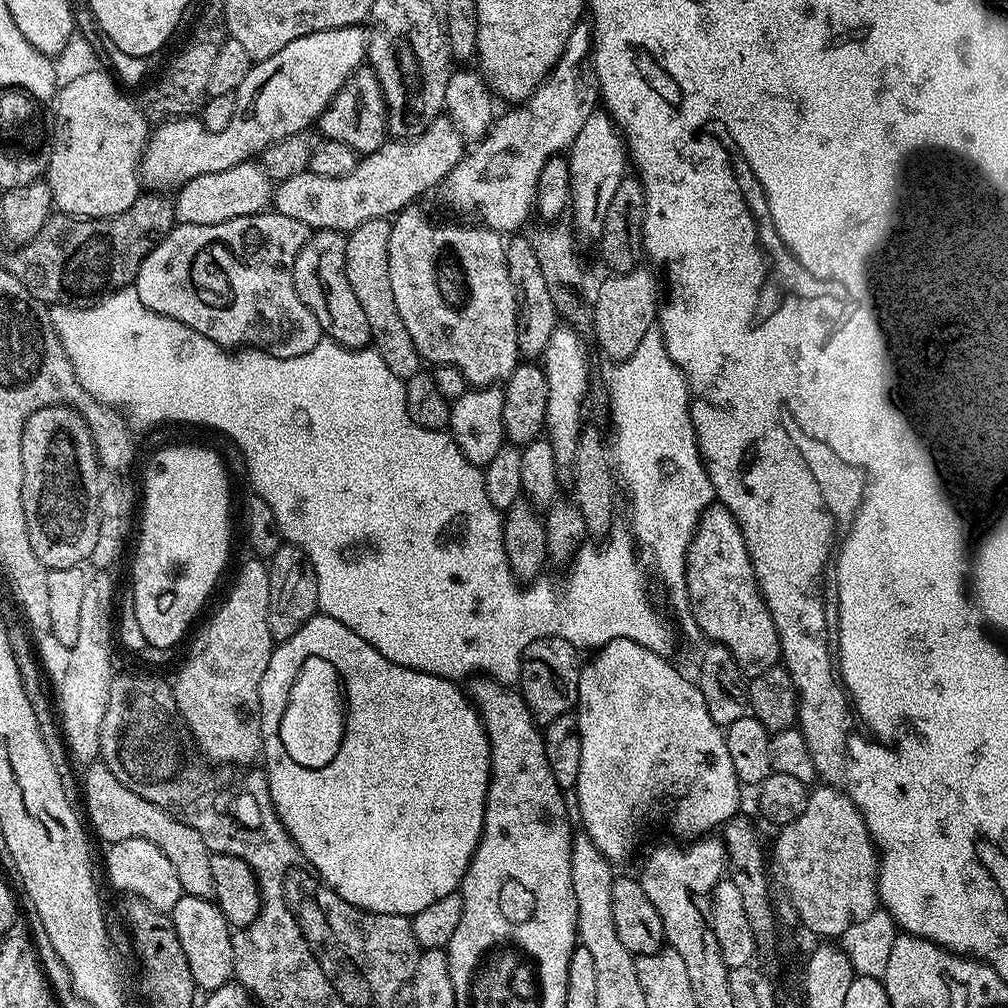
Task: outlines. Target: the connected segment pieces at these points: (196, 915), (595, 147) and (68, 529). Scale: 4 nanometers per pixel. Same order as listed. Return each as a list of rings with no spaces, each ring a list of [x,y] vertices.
[[[182,895],[174,902],[170,913],[172,925],[178,934],[178,942],[182,942],[182,954],[186,954],[186,962],[190,964],[190,974],[194,974],[197,989],[210,993],[215,988],[229,983],[233,979],[232,970],[232,932],[226,917],[215,899],[207,900],[197,896]]]
[[[605,109],[592,111],[582,130],[578,130],[578,138],[574,138],[572,147],[567,149],[570,190],[571,227],[581,241],[599,241],[602,226],[606,218],[606,210],[610,210],[610,202],[614,202],[614,194],[626,175],[626,152],[622,147],[622,133],[616,127],[616,121]]]
[[[51,404],[34,414],[30,414],[30,418],[22,430],[20,462],[25,466],[22,510],[26,514],[26,531],[30,534],[30,546],[34,546],[34,554],[38,554],[38,558],[49,570],[54,568],[81,567],[89,559],[91,550],[94,549],[95,539],[98,538],[99,492],[102,489],[102,483],[99,480],[99,476],[102,475],[102,469],[100,467],[100,461],[96,458],[96,447],[94,446],[94,438],[90,434],[90,426],[81,418],[80,413],[76,409],[69,408],[66,404]]]

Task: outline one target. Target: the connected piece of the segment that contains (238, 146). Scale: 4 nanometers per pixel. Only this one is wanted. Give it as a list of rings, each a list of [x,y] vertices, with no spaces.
[[[360,26],[331,28],[294,38],[294,42],[290,42],[290,46],[282,46],[278,54],[270,54],[270,58],[253,63],[250,74],[246,74],[242,86],[238,86],[235,92],[234,118],[230,118],[230,126],[226,126],[226,130],[206,130],[203,122],[191,115],[157,123],[151,129],[148,145],[140,158],[140,179],[143,187],[148,190],[168,190],[164,188],[171,184],[179,186],[202,174],[230,170],[230,166],[238,166],[244,160],[259,157],[270,145],[287,136],[311,129],[319,121],[334,94],[338,94],[338,90],[352,77],[353,72],[365,63],[367,55],[368,33]]]

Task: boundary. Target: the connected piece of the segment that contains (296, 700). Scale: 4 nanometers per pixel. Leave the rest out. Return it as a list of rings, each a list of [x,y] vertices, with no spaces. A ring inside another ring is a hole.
[[[308,658],[289,685],[287,704],[276,729],[290,758],[307,769],[329,765],[344,737],[345,707],[343,685],[333,664],[324,658]]]

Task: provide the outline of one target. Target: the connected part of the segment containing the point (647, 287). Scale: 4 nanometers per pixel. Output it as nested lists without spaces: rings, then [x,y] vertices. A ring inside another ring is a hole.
[[[636,266],[631,272],[617,272],[609,277],[609,280],[601,282],[596,292],[596,305],[593,303],[590,308],[592,332],[601,350],[612,362],[619,362],[634,354],[638,342],[642,342],[653,327],[658,316],[658,296],[656,300],[656,280],[644,266]]]

